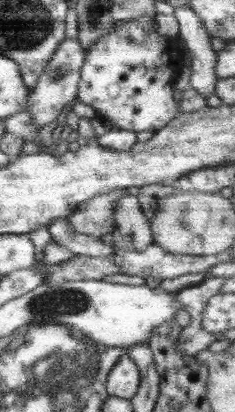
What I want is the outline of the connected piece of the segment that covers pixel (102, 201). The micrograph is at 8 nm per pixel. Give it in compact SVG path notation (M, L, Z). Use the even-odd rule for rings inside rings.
M141 187L114 189L109 193L94 196L78 205L78 209L69 217L68 224L74 234L90 235L97 239L107 239L114 230L114 204L122 196L138 195Z

